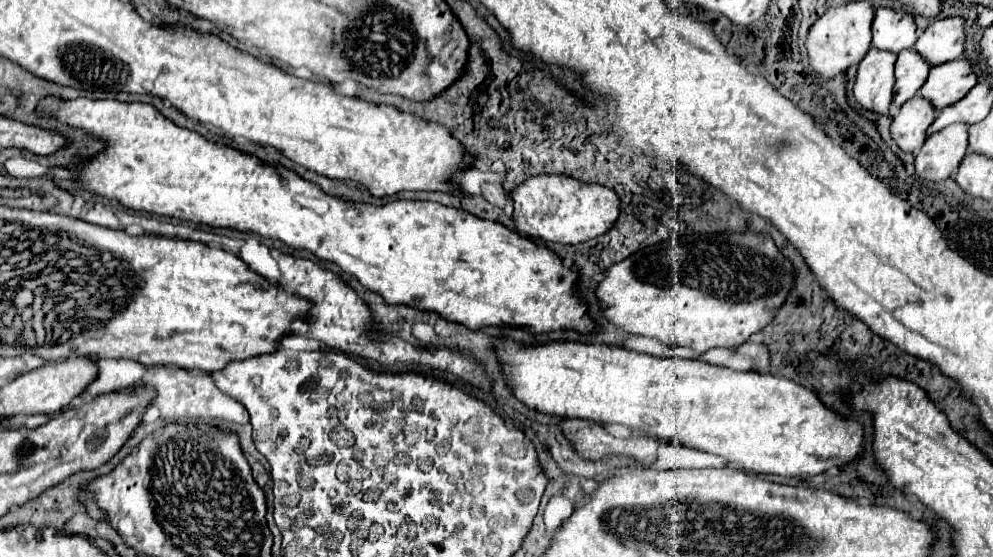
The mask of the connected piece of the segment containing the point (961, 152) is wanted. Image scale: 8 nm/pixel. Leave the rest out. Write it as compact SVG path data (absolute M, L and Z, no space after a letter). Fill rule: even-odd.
M953 124L931 134L915 156L915 172L929 182L951 178L967 152L967 124Z

